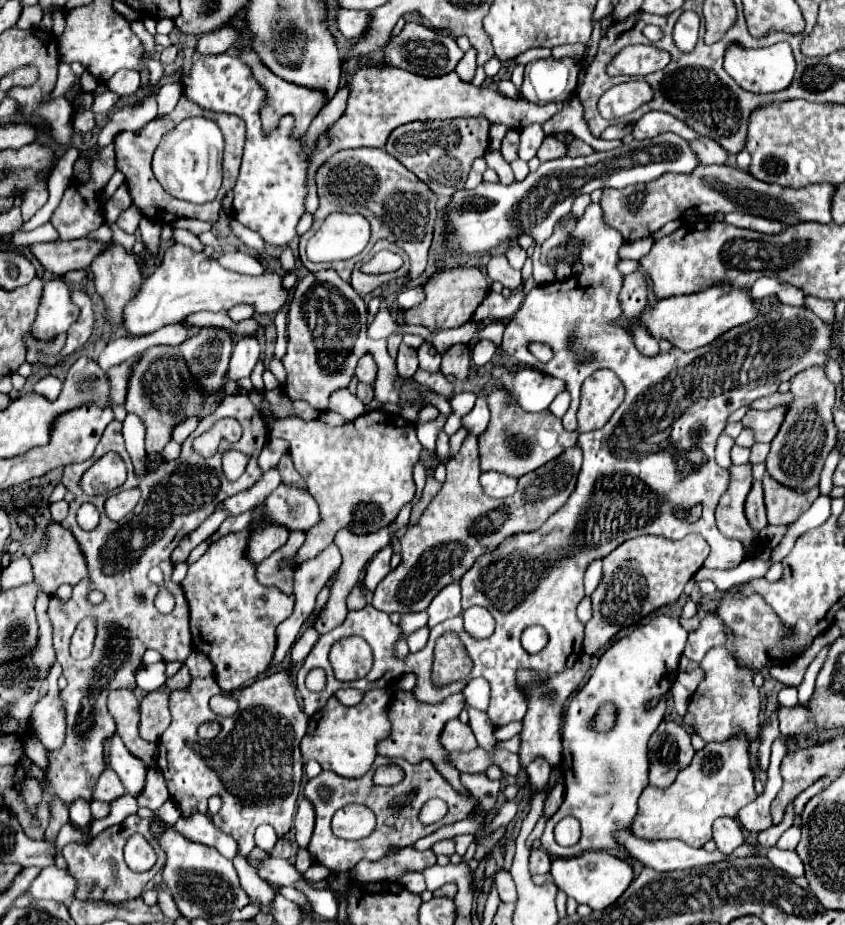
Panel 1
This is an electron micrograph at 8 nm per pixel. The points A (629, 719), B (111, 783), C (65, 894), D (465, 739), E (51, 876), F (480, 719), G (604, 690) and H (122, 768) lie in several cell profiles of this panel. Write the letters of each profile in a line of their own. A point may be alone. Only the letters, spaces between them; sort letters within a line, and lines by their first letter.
A G
B
C E
D
F
H

